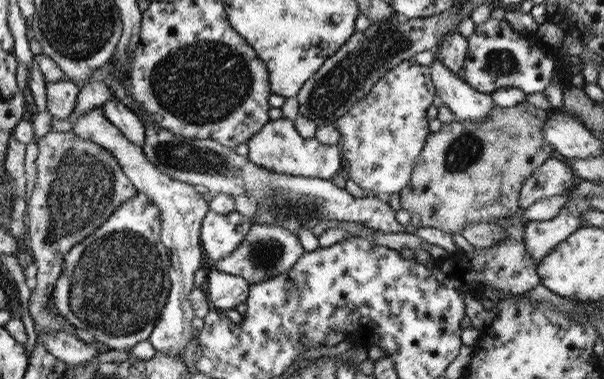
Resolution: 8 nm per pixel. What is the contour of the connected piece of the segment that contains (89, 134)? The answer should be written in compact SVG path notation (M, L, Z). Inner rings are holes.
M92 108L85 114L80 114L71 122L71 130L75 136L83 140L90 140L104 150L108 150L118 162L122 173L129 179L130 184L137 190L146 194L160 210L160 237L159 244L167 250L167 275L170 288L162 307L160 316L154 324L147 341L156 351L166 355L178 355L184 358L184 349L191 339L195 337L195 329L190 326L193 310L189 299L192 290L194 272L201 267L207 267L202 261L202 248L199 238L202 218L208 212L207 203L202 194L195 192L194 185L178 182L159 172L150 162L147 162L141 148L134 146L104 117L102 108Z

